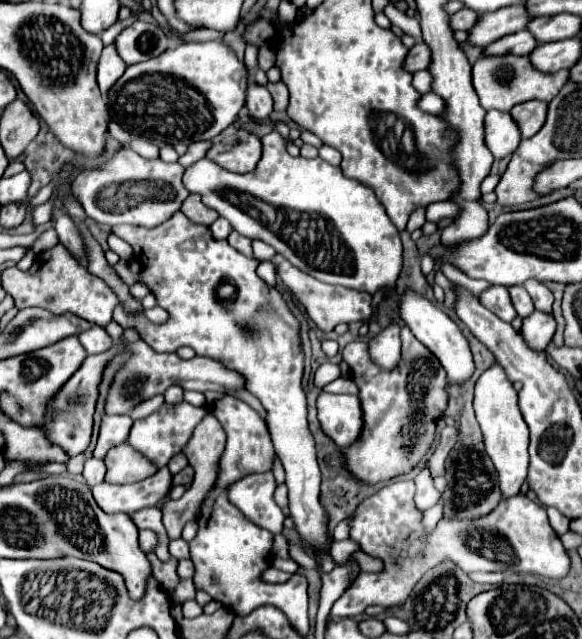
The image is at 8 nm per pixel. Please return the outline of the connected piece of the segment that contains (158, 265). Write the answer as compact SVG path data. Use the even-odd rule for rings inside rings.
M175 212L155 228L119 224L111 232L131 244L135 258L141 262L141 272L133 274L121 264L111 268L127 286L135 282L147 286L157 298L157 306L169 312L169 320L157 326L145 314L129 314L117 304L113 320L125 330L137 330L139 338L155 352L175 352L181 346L191 346L199 356L209 356L243 376L245 388L259 398L267 412L265 422L287 474L285 484L289 488L289 508L295 528L303 542L320 550L322 570L332 571L335 567L329 556L332 538L327 538L327 514L319 502L321 472L307 422L307 398L301 388L303 350L299 320L289 310L283 294L257 276L259 262L231 248L227 240L215 240L209 226L193 224L183 212ZM197 238L205 240L205 250L195 248Z

